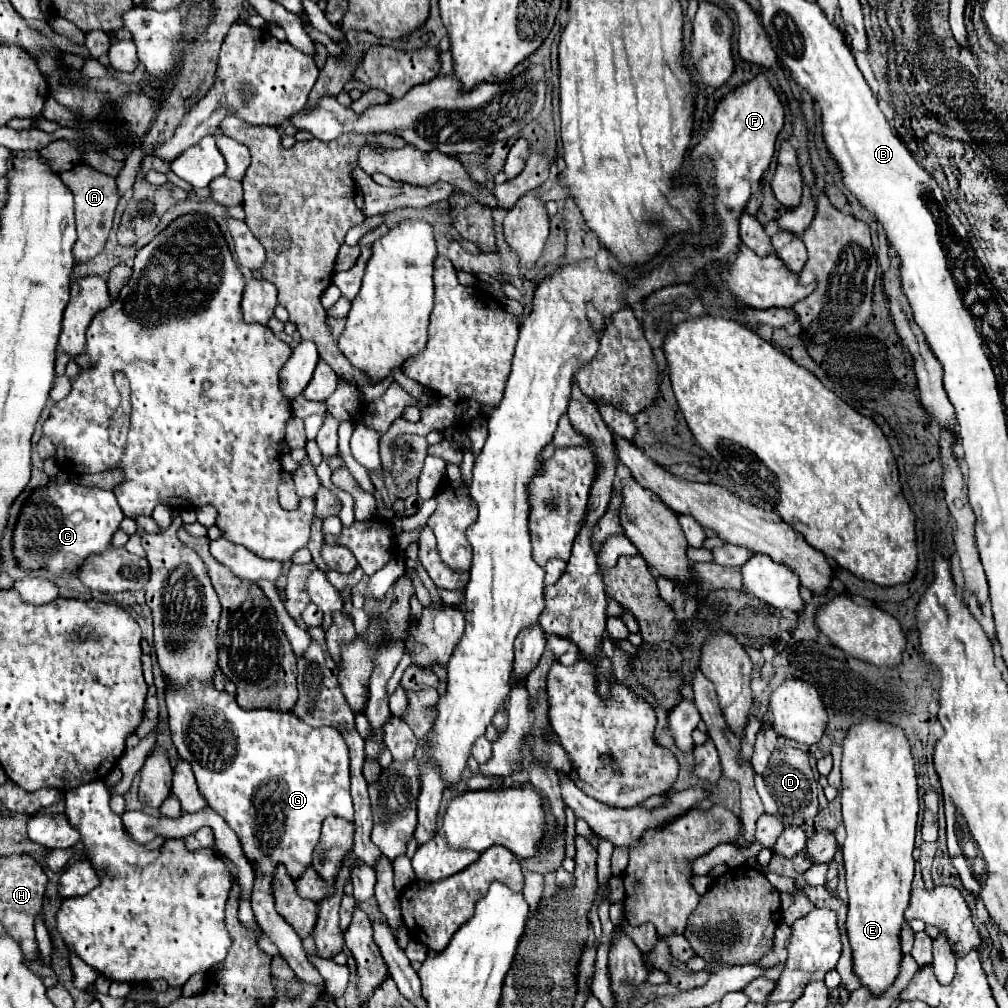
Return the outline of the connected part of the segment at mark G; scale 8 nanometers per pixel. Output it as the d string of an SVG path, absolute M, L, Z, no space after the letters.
M166 682L166 704L170 714L172 740L178 748L180 758L192 766L198 790L202 792L208 806L216 810L238 834L244 856L250 862L258 864L254 868L256 882L252 892L252 910L260 928L272 938L272 942L278 946L280 954L286 958L298 978L324 988L322 976L308 962L302 950L300 936L274 910L270 880L278 862L286 866L292 878L298 878L302 874L302 870L312 860L322 822L328 816L340 816L348 822L354 822L354 806L350 796L350 752L344 738L336 728L312 728L304 724L294 712L242 710L236 704L234 696L230 696L228 692L218 692L214 686L202 686L198 682L188 688L174 688L170 682Z

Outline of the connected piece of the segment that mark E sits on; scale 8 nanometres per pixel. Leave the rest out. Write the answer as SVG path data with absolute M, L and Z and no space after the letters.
M864 716L858 724L852 724L842 740L842 816L846 828L846 840L842 844L846 884L848 884L848 920L846 930L854 954L854 972L860 976L862 986L874 994L884 992L898 974L900 968L900 942L898 934L904 924L904 910L908 908L910 882L914 876L914 836L918 822L918 784L916 768L910 752L910 742L900 726L884 722L880 718Z

